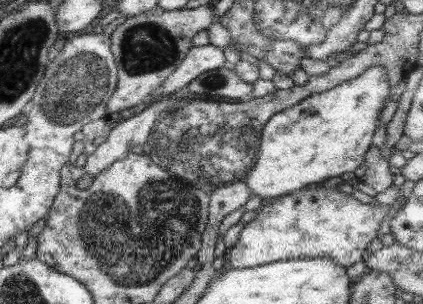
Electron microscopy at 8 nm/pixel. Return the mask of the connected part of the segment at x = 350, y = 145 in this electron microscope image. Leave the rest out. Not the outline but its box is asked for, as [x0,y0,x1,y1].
[245,67,391,198]

